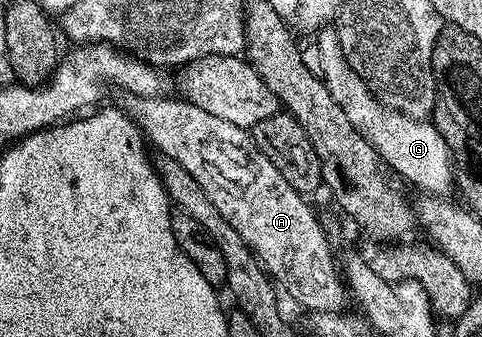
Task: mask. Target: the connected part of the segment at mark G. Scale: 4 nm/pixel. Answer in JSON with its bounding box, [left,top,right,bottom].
[314,25,454,196]

